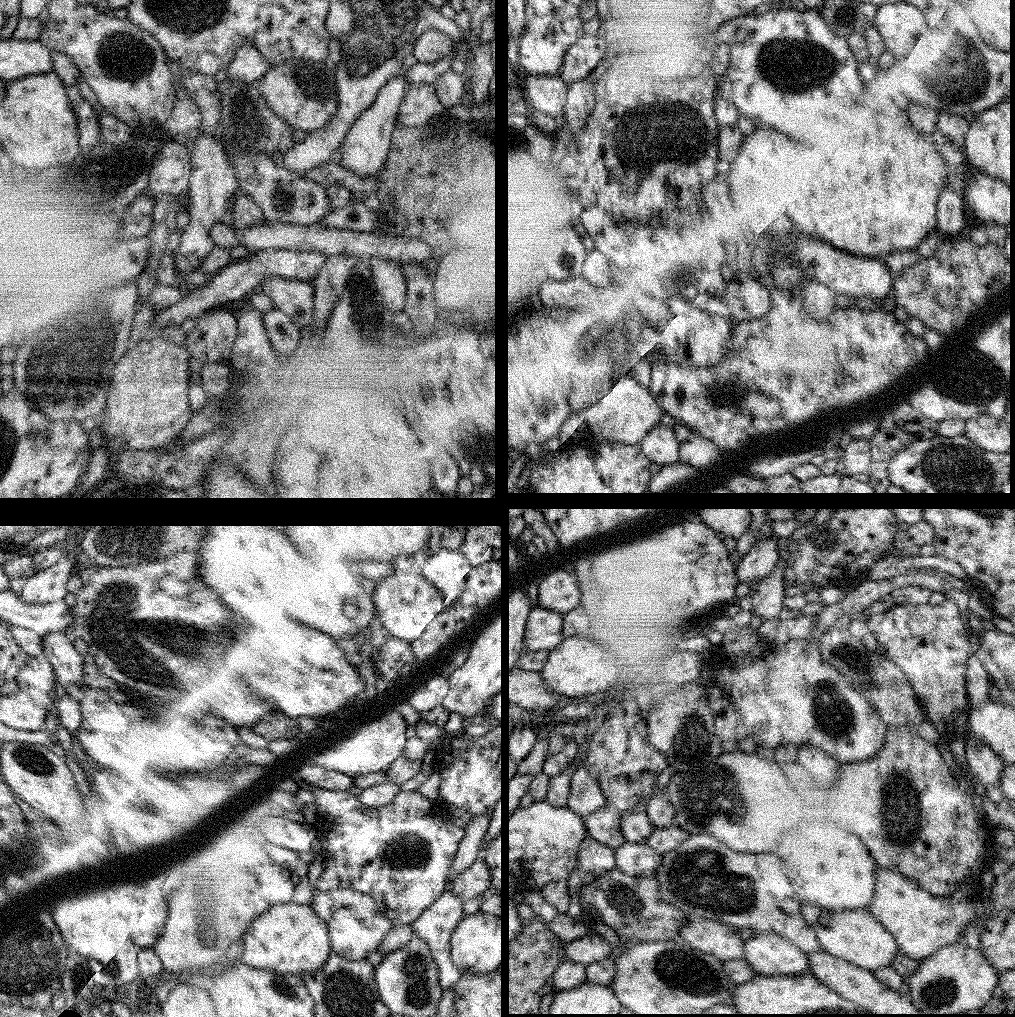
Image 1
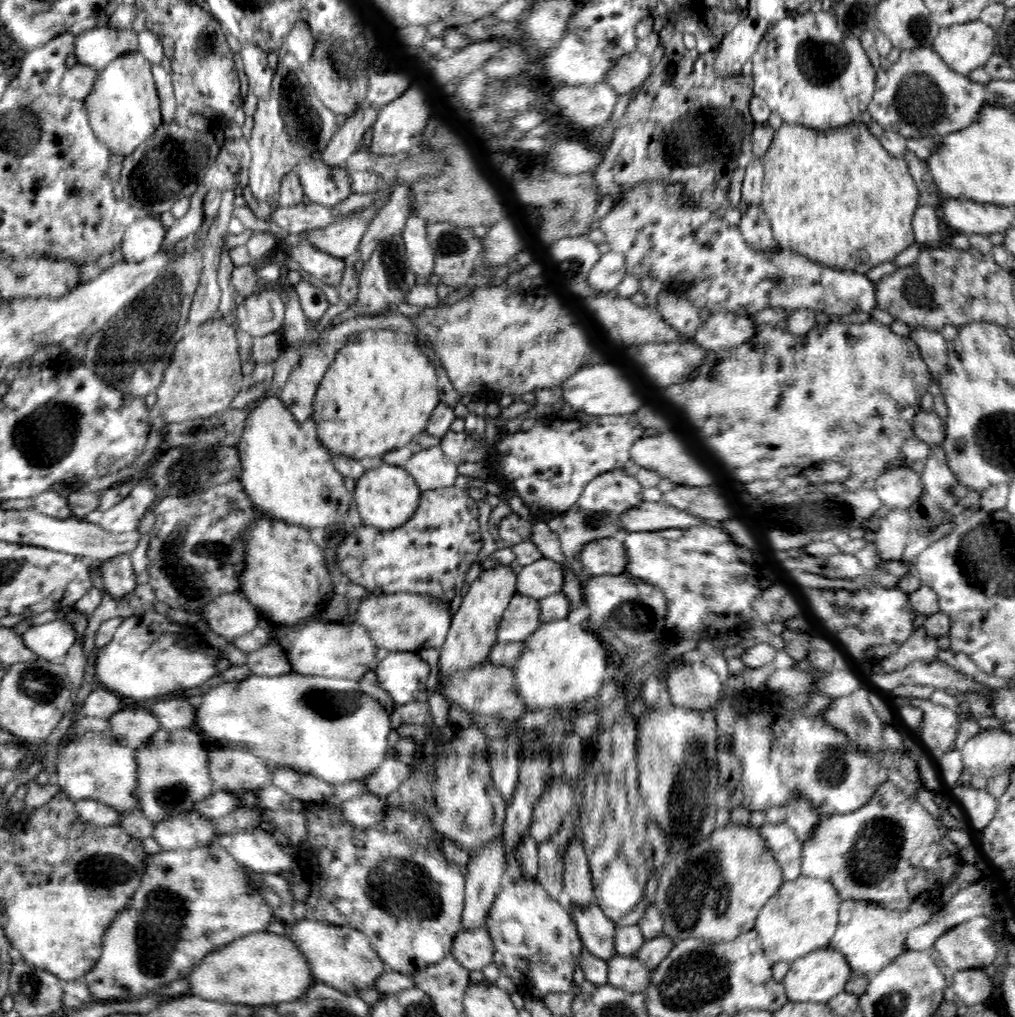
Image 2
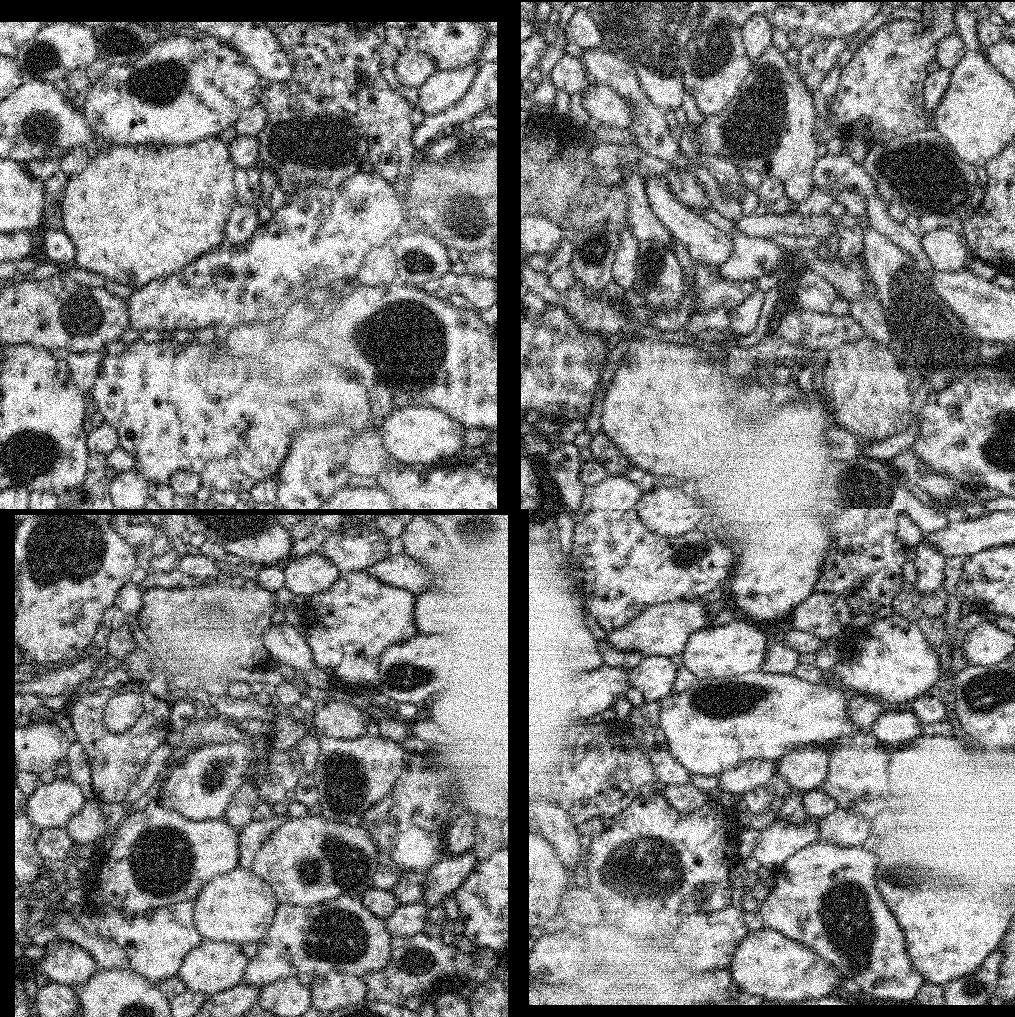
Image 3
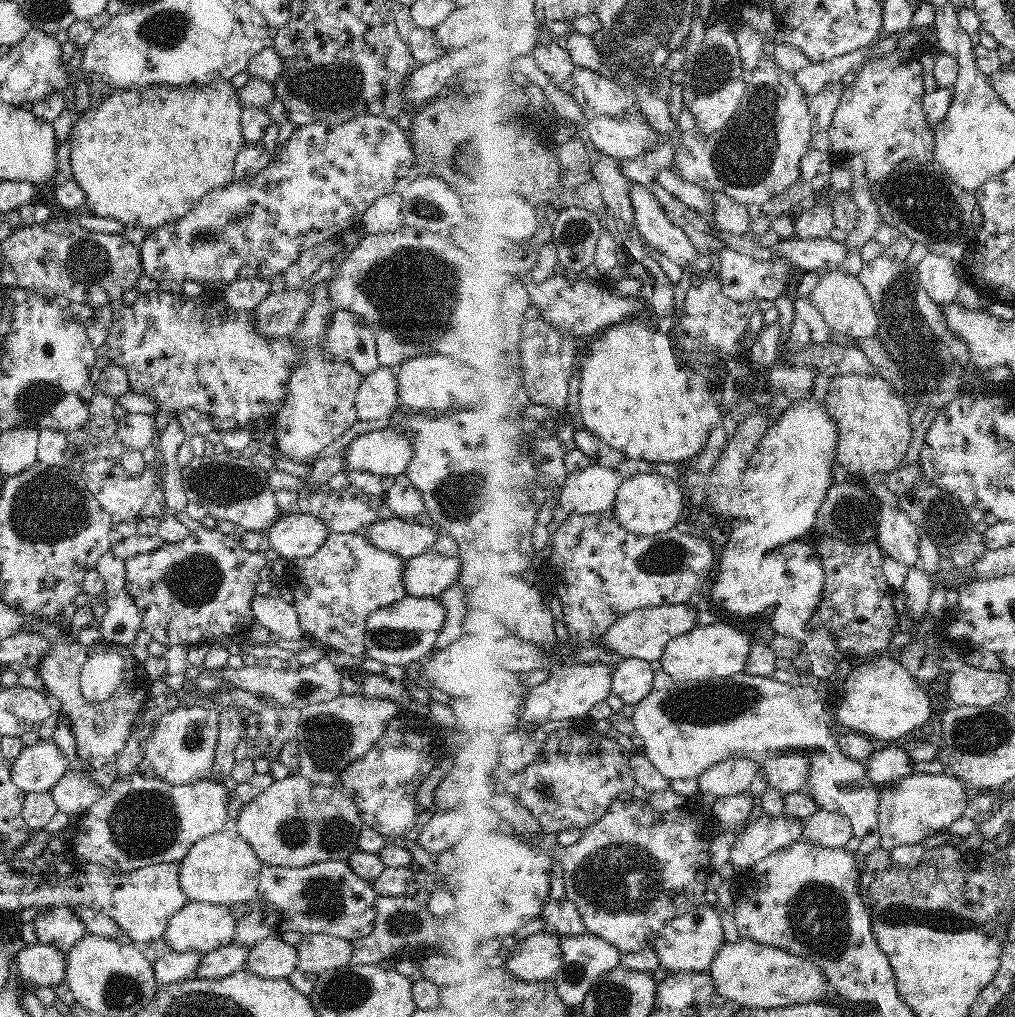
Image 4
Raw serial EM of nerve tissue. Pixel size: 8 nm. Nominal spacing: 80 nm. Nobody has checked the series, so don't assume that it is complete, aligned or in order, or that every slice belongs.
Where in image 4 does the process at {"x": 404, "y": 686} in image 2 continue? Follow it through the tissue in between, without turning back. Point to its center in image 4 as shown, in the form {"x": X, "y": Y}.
{"x": 631, "y": 680}

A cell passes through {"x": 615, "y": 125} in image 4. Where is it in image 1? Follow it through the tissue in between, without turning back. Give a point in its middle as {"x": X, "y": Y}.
{"x": 421, "y": 104}

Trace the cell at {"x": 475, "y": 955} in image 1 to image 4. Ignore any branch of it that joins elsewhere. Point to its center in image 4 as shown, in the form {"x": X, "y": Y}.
{"x": 537, "y": 958}

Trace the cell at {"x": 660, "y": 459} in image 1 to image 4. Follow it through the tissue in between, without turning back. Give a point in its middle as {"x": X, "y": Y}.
{"x": 376, "y": 397}

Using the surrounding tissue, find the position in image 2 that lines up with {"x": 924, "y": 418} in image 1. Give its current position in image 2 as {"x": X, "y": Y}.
{"x": 970, "y": 497}

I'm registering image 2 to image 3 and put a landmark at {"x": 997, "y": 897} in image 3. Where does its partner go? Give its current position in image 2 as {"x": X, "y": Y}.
{"x": 4, "y": 891}

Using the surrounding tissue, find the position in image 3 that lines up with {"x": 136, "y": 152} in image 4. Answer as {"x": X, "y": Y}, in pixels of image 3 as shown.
{"x": 131, "y": 204}

